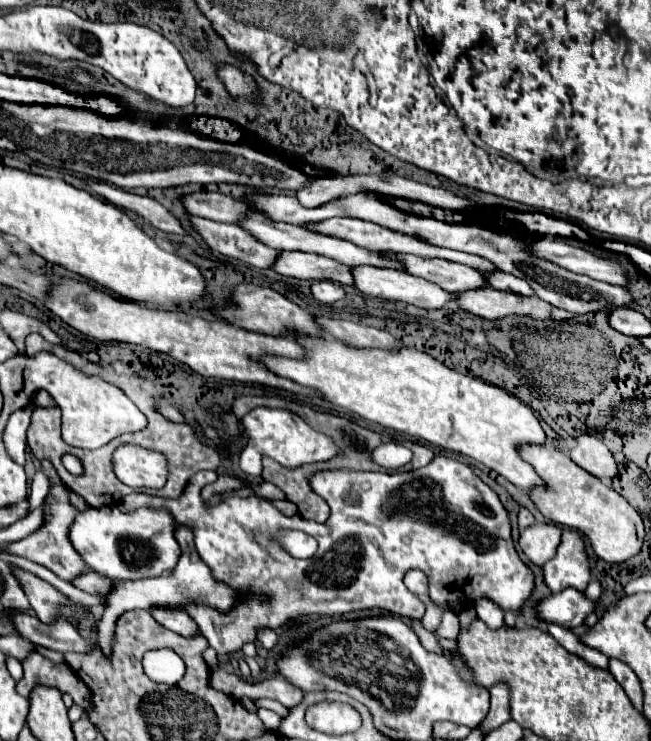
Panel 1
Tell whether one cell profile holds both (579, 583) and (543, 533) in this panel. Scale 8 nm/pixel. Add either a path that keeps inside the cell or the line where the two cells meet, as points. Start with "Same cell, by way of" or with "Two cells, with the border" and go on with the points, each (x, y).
Two cells, with the border (542, 567), (549, 560), (552, 560), (554, 558), (554, 555), (556, 554), (557, 546), (560, 544), (561, 541), (561, 528)

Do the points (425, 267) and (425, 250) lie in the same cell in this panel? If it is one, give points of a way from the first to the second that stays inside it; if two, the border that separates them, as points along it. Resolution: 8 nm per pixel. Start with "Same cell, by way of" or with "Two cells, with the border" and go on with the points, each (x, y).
Two cells, with the border (401, 258), (409, 254), (421, 258), (440, 258), (470, 266), (475, 270), (485, 273)

